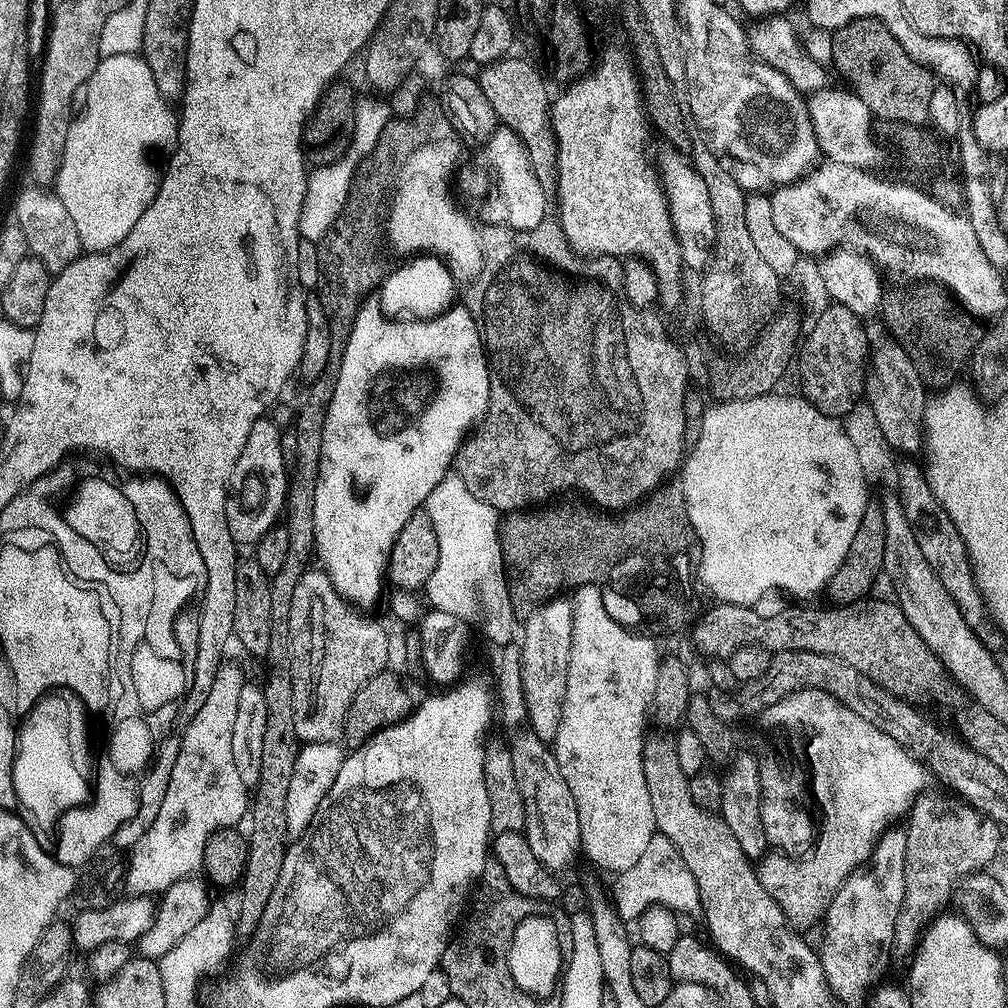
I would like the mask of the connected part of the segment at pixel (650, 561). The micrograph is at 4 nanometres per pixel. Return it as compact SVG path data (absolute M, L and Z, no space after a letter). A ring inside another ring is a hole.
M673 482L661 483L659 488L648 493L640 503L633 504L630 508L617 511L615 514L608 510L601 510L588 502L579 504L576 500L564 500L561 504L548 502L540 507L533 506L527 510L507 513L507 515L499 521L498 531L500 534L500 558L503 571L506 573L506 579L508 581L508 597L512 603L513 613L520 614L521 612L521 614L527 614L533 612L534 609L540 607L541 604L546 604L550 600L557 599L561 594L571 593L573 590L586 586L587 584L598 584L605 589L613 588L614 591L622 592L624 595L629 596L646 615L654 620L660 622L668 621L669 626L672 628L684 628L688 623L689 627L689 625L697 619L698 613L701 611L699 602L692 600L692 580L694 584L694 552L692 556L692 547L697 547L698 537L696 527L690 522L690 514L686 506L686 498L684 497L684 485L680 482L676 482L676 484L672 483Z

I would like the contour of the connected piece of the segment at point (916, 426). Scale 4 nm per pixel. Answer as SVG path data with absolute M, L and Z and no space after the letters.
M887 342L871 349L870 371L864 381L864 396L873 407L882 430L892 447L900 454L916 454L924 448L924 406L926 385L918 374L914 362L900 344Z

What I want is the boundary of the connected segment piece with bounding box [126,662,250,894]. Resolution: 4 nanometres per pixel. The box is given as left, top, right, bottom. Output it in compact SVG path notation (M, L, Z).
M221 663L216 669L214 678L210 681L210 690L203 692L204 701L202 706L198 706L198 714L194 714L192 721L182 728L182 746L178 750L178 758L174 758L174 770L170 770L170 786L166 786L166 794L162 798L162 806L158 806L158 818L154 818L154 822L150 826L150 830L146 830L146 834L142 834L142 838L138 838L138 842L132 845L130 855L127 857L128 874L126 877L126 888L132 894L163 894L167 888L179 879L199 873L204 863L204 851L206 850L206 842L210 838L210 834L214 834L214 830L219 828L234 828L241 822L240 819L247 817L250 812L250 790L242 782L242 777L238 774L238 769L234 766L233 753L233 735L234 721L236 720L238 711L238 702L242 695L242 686L246 683L244 672L236 664Z

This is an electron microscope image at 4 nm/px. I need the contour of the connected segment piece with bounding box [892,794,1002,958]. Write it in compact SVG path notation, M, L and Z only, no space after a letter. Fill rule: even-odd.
M919 795L907 813L906 874L904 875L904 905L894 926L892 947L897 957L911 957L921 936L954 896L959 881L989 867L988 863L1000 848L1002 829L985 818L967 802L947 800L944 796Z

